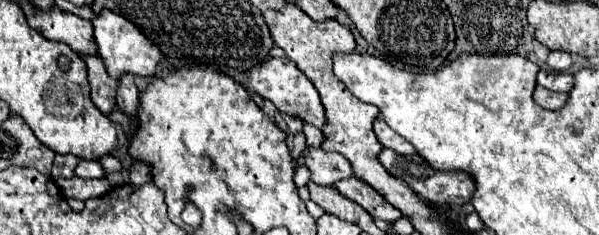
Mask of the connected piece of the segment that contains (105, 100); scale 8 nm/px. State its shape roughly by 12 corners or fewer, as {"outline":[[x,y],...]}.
{"outline":[[83,54],[93,104],[101,112],[115,106],[117,80],[99,58]]}

